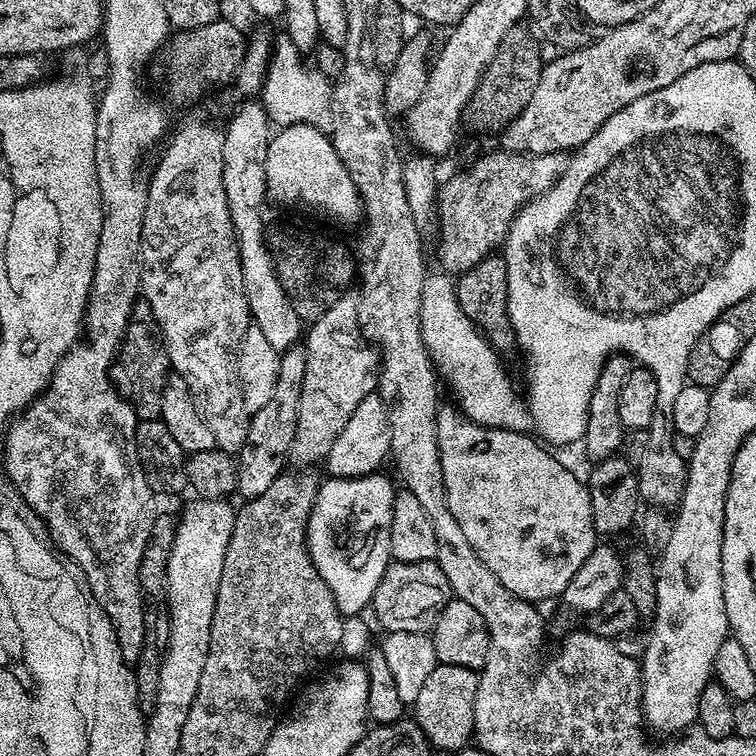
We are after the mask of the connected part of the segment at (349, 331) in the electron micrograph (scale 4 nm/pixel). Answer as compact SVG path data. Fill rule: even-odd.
M345 294L326 314L311 321L309 328L302 344L306 350L306 378L302 378L298 426L290 457L296 466L316 466L312 464L327 461L334 438L347 433L354 410L365 407L364 399L371 392L373 395L380 383L380 354L360 333L355 295Z

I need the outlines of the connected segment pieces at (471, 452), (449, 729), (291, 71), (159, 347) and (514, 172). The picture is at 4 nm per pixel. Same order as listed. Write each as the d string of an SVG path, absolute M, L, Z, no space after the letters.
M441 407L437 411L436 433L440 439L440 461L444 471L444 485L448 488L448 505L450 514L454 514L454 522L458 522L458 526L462 528L462 534L466 534L466 542L470 542L474 554L478 554L478 558L488 567L490 574L494 574L494 578L498 578L498 582L502 582L502 586L506 586L506 590L510 590L510 594L514 594L519 600L529 602L541 602L540 600L548 600L551 596L563 597L570 578L574 578L574 574L578 574L578 566L582 566L582 562L586 562L586 558L598 543L598 533L596 527L592 525L590 494L585 481L581 477L579 480L570 469L564 468L563 462L555 460L547 452L549 449L543 443L533 439L531 435L512 432L509 428L487 428L481 424L475 424L473 420L465 417L459 407L451 407Z
M437 663L435 670L426 677L414 705L414 721L425 732L433 749L456 754L473 739L474 698L479 681L477 669L442 663Z
M277 43L268 62L264 84L258 93L259 103L264 105L269 121L280 128L289 128L292 124L309 124L321 130L331 129L333 81L324 77L315 67L307 68L304 60L305 57L296 51L293 44Z
M143 298L137 300L134 309L134 319L128 325L124 339L120 341L120 350L116 353L116 358L112 362L110 373L113 384L116 385L117 392L124 399L131 402L136 409L137 417L140 420L159 420L162 414L162 394L170 375L170 365L168 362L168 352L164 349L164 341L159 328L156 327L156 319L150 310L150 306Z
M495 150L488 152L481 160L476 160L468 168L468 173L460 172L438 188L436 215L440 224L440 264L448 272L459 274L470 270L485 256L495 253L503 245L512 225L512 220L520 209L532 201L535 196L548 192L550 186L564 172L569 157L563 152L551 152L541 156L529 156L519 152Z

